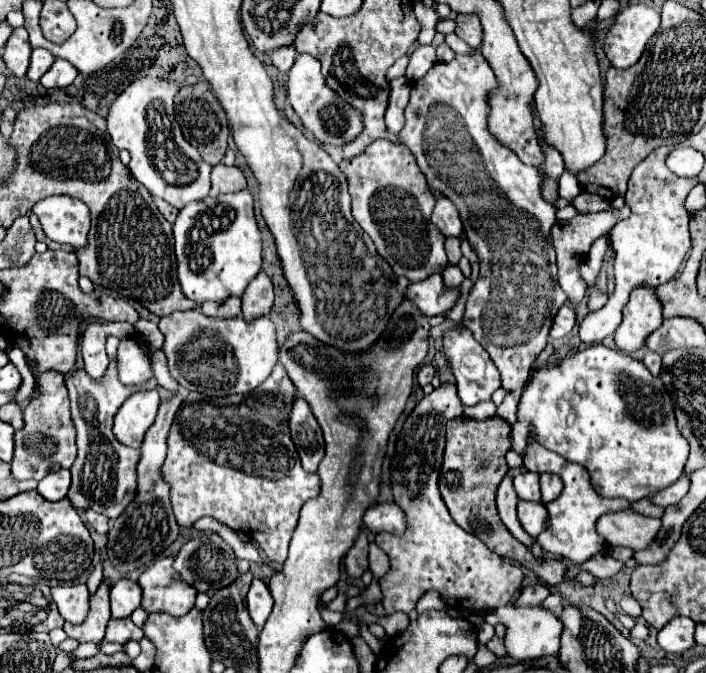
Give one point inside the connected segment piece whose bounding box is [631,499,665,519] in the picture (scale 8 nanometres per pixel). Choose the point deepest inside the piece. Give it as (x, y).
(644, 507)

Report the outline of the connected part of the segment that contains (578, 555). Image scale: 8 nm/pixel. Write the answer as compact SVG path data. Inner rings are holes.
M531 441L523 463L527 469L541 469L545 467L545 471L555 473L563 479L563 491L555 501L545 503L547 511L549 511L549 527L537 537L537 543L543 547L545 553L551 553L555 557L563 557L569 559L571 563L583 563L589 557L593 557L595 553L605 549L605 541L601 539L601 535L595 531L595 521L611 511L619 511L629 507L629 503L625 499L605 499L601 495L597 495L589 483L589 473L585 467L571 463L567 459L563 459L561 455L541 447L539 443Z

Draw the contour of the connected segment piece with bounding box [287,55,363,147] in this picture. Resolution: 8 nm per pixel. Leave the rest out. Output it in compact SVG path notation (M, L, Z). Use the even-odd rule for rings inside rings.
M299 55L287 75L289 75L287 99L289 99L291 107L295 109L295 113L299 115L299 119L303 121L307 133L311 133L317 141L341 147L361 133L361 127L363 127L361 115L347 101L339 99L335 95L335 91L331 91L325 85L325 79L321 75L321 63L315 57Z

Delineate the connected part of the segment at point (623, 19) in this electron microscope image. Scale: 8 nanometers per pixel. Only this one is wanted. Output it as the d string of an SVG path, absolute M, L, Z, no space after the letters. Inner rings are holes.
M637 3L637 5L629 5L623 11L619 11L615 17L615 23L611 25L611 29L605 35L605 45L603 45L605 55L611 61L611 65L617 69L627 69L627 67L635 65L639 61L639 57L643 55L643 49L645 49L647 41L651 39L651 35L657 33L657 27L659 27L659 13L649 5Z

